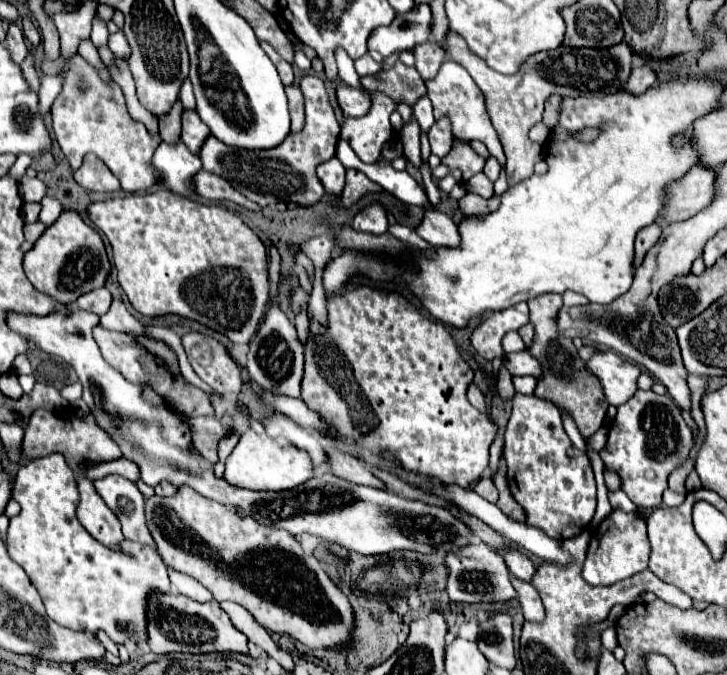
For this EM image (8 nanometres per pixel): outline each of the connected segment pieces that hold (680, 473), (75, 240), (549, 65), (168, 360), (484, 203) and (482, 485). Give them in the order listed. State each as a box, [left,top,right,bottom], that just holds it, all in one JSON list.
[[669,460,693,492],[23,212,111,304],[443,30,633,186],[129,332,181,374],[459,194,493,216],[474,478,499,502]]

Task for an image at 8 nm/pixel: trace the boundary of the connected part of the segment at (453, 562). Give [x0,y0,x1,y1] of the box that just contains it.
[445,544,517,602]

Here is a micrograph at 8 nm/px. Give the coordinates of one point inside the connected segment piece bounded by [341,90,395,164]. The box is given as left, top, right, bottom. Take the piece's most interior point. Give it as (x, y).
(367, 135)

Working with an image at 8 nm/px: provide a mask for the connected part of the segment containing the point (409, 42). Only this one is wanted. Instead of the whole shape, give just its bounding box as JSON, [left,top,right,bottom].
[369,4,431,56]

